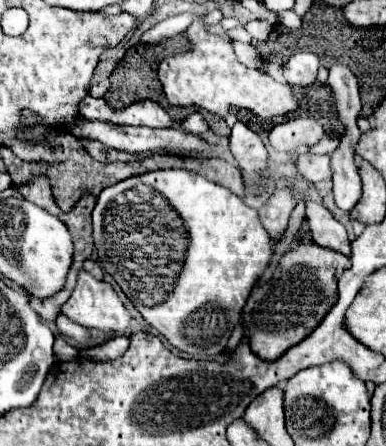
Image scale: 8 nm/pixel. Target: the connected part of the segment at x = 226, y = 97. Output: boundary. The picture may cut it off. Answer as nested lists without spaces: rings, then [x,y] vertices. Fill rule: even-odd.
[[[195,17],[183,33],[191,49],[167,55],[161,59],[157,75],[171,105],[179,107],[201,107],[213,115],[227,117],[231,107],[251,109],[259,119],[267,121],[273,117],[285,117],[299,107],[291,85],[279,83],[259,69],[249,69],[235,59],[231,39],[213,35],[207,31],[205,17]]]

